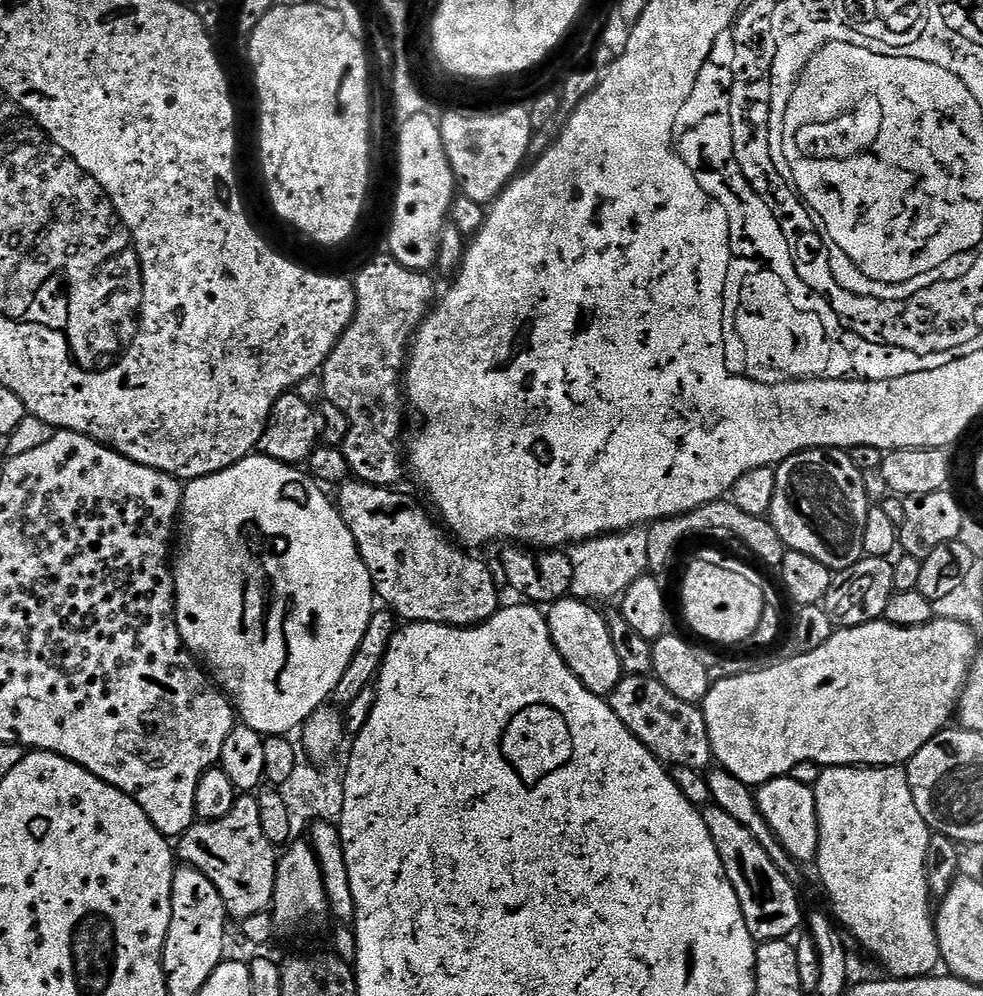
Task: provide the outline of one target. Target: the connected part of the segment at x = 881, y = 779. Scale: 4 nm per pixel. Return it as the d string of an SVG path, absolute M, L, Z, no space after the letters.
M900 766L825 767L814 791L820 827L814 867L820 871L820 880L828 891L831 915L888 971L885 973L889 977L915 980L917 976L935 973L942 961L926 866L926 846L930 846L933 833L922 814L918 814L918 806L914 806L907 771Z

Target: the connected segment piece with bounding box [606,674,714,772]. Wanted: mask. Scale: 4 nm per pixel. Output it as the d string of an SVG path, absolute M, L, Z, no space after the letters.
M621 675L618 686L614 686L606 699L614 714L618 714L618 722L622 722L638 742L645 744L657 760L668 766L686 766L699 772L713 767L714 757L703 707L681 700L666 690L654 675Z

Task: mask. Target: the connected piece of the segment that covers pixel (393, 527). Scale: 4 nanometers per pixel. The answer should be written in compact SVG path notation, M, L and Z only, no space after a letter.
M349 478L340 484L338 491L340 517L346 522L350 534L354 534L354 542L358 546L362 562L366 562L366 570L370 570L373 589L377 597L383 603L385 600L389 604L385 605L401 621L418 624L434 622L449 624L455 628L470 628L474 624L483 624L500 611L502 601L491 570L476 557L479 555L465 550L459 543L449 539L445 529L416 505L414 497L396 492L400 490L395 487L379 488L376 484L368 484L355 478Z

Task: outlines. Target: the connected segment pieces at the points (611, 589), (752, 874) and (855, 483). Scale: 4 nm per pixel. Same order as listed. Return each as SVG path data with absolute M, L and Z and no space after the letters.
M643 527L627 528L624 532L610 532L593 540L583 540L580 544L571 545L566 553L573 563L571 595L575 599L585 602L615 601L648 572L650 542Z
M716 807L703 809L706 830L710 830L710 838L714 838L718 858L722 858L726 878L730 878L730 886L734 886L738 894L738 902L742 906L742 914L753 940L788 940L791 932L802 924L800 900L796 897L795 886L788 881L787 874L772 861L771 854L760 845L759 838L734 813Z
M808 448L775 465L775 469L776 485L770 519L774 530L778 530L778 538L782 538L785 549L798 554L810 554L810 558L818 558L818 562L831 568L833 573L846 570L864 559L862 538L858 533L866 530L866 514L870 503L863 485L862 471L854 466L847 451L838 448Z

